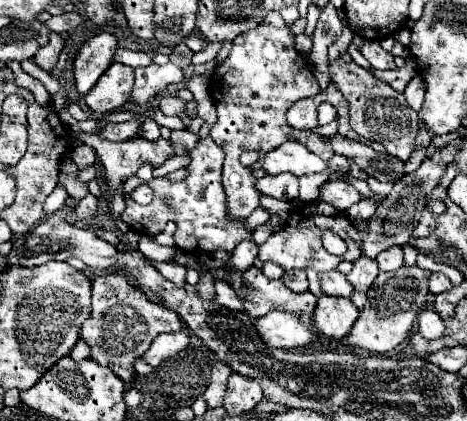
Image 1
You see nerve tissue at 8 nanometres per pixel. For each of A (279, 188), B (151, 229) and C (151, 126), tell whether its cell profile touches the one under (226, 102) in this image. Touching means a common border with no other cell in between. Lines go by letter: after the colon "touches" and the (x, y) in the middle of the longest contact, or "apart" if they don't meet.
A: touches (256, 188)
B: touches (221, 180)
C: apart

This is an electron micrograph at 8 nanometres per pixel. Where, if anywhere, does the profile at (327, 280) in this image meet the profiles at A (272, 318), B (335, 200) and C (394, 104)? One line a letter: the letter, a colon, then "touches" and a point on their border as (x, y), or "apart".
A: apart
B: apart
C: apart

